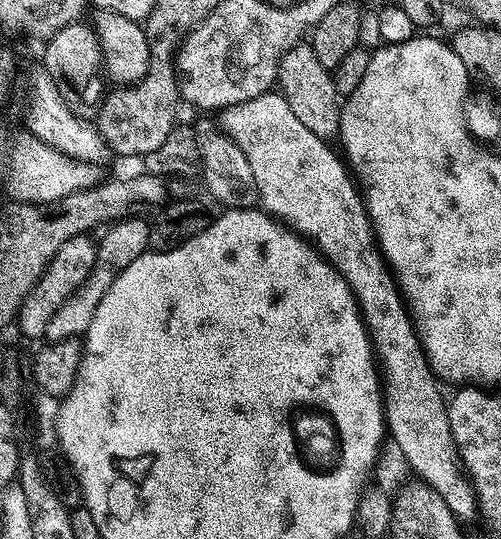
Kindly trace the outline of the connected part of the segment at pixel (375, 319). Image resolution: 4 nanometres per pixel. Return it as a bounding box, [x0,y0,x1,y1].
[218,91,473,507]

